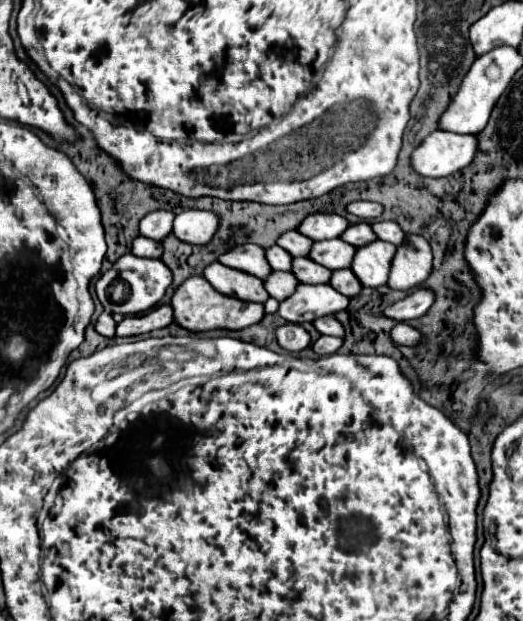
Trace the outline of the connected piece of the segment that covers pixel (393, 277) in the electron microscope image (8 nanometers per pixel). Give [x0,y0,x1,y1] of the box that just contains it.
[388,234,432,290]

